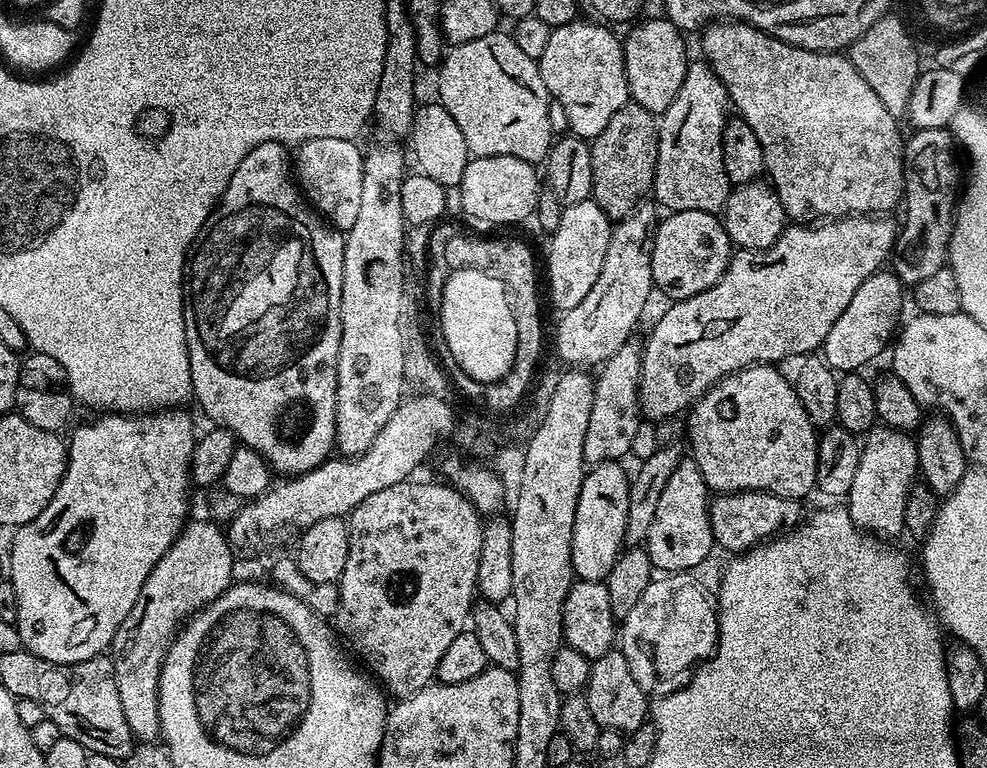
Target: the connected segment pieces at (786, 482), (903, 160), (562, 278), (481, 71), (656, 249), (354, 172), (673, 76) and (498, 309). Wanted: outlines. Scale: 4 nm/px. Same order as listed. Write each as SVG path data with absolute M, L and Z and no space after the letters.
M752 364L723 376L688 409L690 459L698 466L706 486L716 494L726 492L769 492L784 500L800 500L816 487L817 425L810 422L795 387L770 364Z
M915 129L900 151L900 211L896 242L890 266L901 285L915 286L943 269L947 257L947 233L940 210L945 204L954 176L950 140L943 129Z
M591 198L565 207L562 222L558 230L550 233L552 241L548 244L548 296L557 313L574 310L574 306L590 294L598 274L602 274L602 262L606 258L606 246L610 246L613 227L613 221Z
M497 30L486 34L486 38L474 38L474 42L451 45L443 53L439 68L440 73L436 76L436 92L440 95L437 96L438 102L446 114L454 118L458 130L462 130L462 138L466 138L466 146L473 157L509 156L522 158L533 166L539 165L539 160L540 163L547 161L554 133L548 114L550 97L546 82L542 82L539 63L522 54L507 31Z
M706 210L668 212L657 223L650 245L650 270L657 293L669 296L669 301L685 300L705 292L721 277L732 258L734 245L729 240L721 217Z
M314 138L299 145L294 152L294 176L307 203L331 227L347 234L358 218L362 203L364 152L356 140Z
M667 18L659 19L641 19L633 23L628 28L628 37L625 35L622 40L624 73L631 103L642 106L653 114L662 114L670 102L674 102L674 94L678 94L678 86L682 86L682 78L686 78L690 63L688 52L684 49L685 37L680 29L675 28Z
M453 268L443 277L438 299L438 319L448 355L458 362L466 375L480 384L497 383L503 379L512 369L518 344L507 288L482 270Z

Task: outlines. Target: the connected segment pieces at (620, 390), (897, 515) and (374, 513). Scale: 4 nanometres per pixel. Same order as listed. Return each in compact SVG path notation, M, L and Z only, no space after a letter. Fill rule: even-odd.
M624 343L599 369L600 377L595 377L592 389L594 400L590 406L590 426L586 426L584 462L591 466L607 460L623 461L624 455L636 440L640 428L640 354L639 343Z
M887 426L869 428L860 444L858 470L854 473L854 482L846 497L846 507L852 523L873 538L892 542L888 540L904 532L906 498L917 480L918 454L915 439Z
M409 478L398 482L394 486L386 486L386 490L378 490L378 494L370 494L370 498L363 500L347 517L348 553L346 554L346 570L342 570L338 581L340 601L334 617L335 631L343 637L346 644L346 639L348 639L349 645L347 644L347 647L353 653L356 651L360 655L361 661L359 660L359 663L379 681L383 691L392 698L412 696L418 690L427 688L429 684L433 683L436 676L436 667L440 665L440 659L446 654L450 642L454 642L454 638L458 633L465 631L466 621L474 607L476 579L478 578L478 566L482 554L484 524L482 523L481 513L477 512L475 506L469 502L468 497L447 482L415 484L414 481L415 479Z

